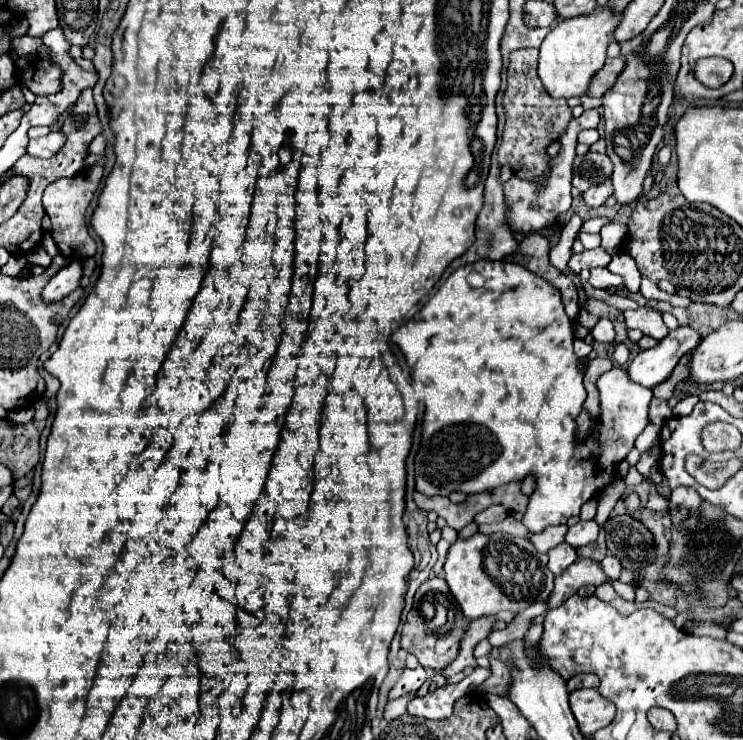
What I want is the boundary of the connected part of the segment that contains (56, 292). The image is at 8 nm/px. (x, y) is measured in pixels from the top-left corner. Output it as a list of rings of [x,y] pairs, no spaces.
[[[70,261],[44,287],[44,295],[42,295],[44,301],[58,301],[70,295],[80,285],[80,279],[82,279],[82,261]]]

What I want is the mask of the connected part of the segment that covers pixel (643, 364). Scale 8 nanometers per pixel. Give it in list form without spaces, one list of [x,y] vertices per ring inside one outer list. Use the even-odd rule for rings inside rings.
[[[692,327],[670,331],[656,347],[640,351],[628,365],[630,381],[642,387],[656,387],[666,381],[682,355],[700,345],[700,335]]]

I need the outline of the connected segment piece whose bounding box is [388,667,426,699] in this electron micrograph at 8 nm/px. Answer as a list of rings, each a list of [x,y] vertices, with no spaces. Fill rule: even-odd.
[[[422,667],[416,669],[404,669],[404,673],[398,677],[398,681],[392,685],[388,699],[398,699],[410,691],[418,691],[420,685],[426,681],[426,671]]]

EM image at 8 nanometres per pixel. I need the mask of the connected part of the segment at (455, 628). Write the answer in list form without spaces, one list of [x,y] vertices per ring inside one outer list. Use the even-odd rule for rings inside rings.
[[[430,577],[418,587],[414,595],[414,607],[410,609],[402,629],[402,649],[412,653],[424,669],[446,669],[456,659],[460,649],[464,635],[462,621],[464,615],[460,613],[460,605],[456,605],[448,583],[442,577]]]

